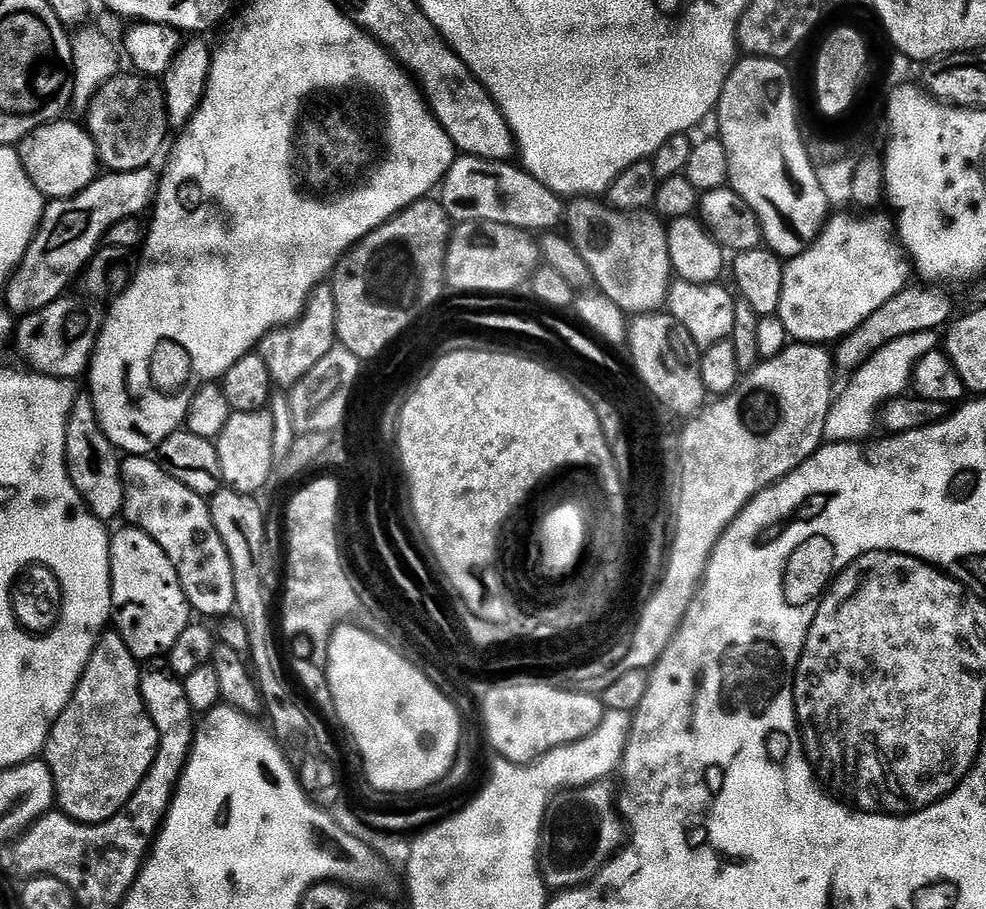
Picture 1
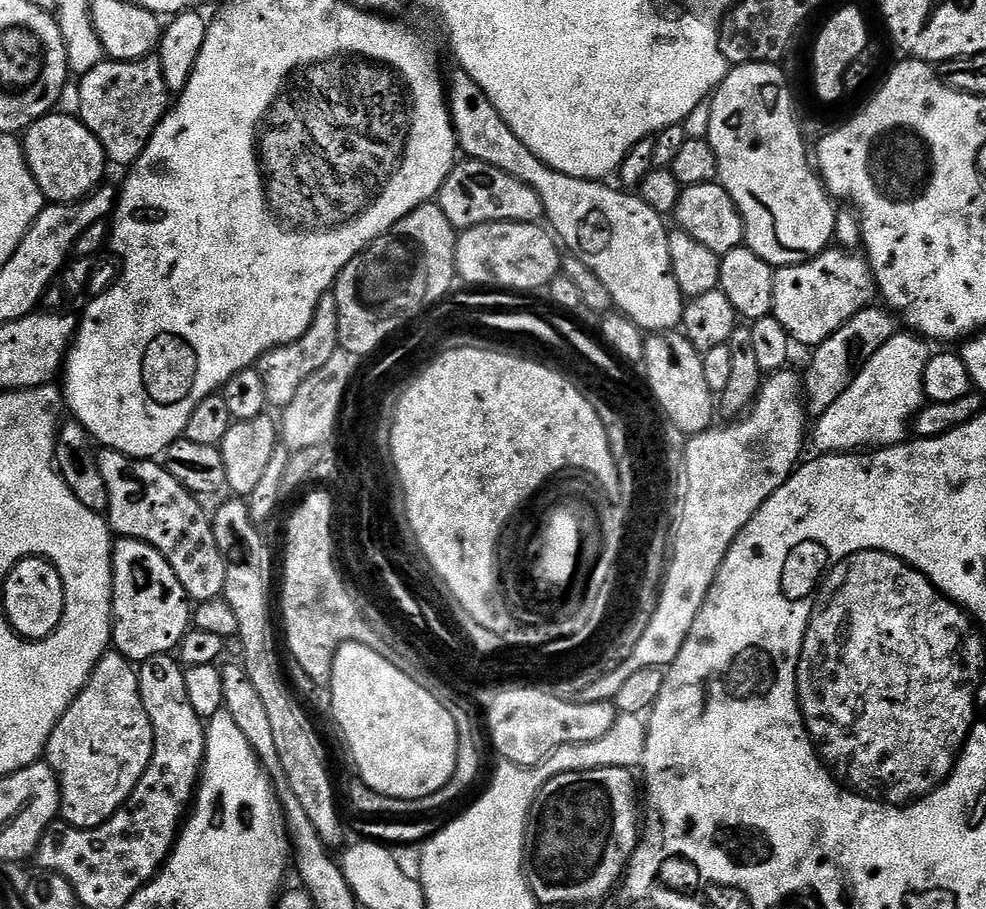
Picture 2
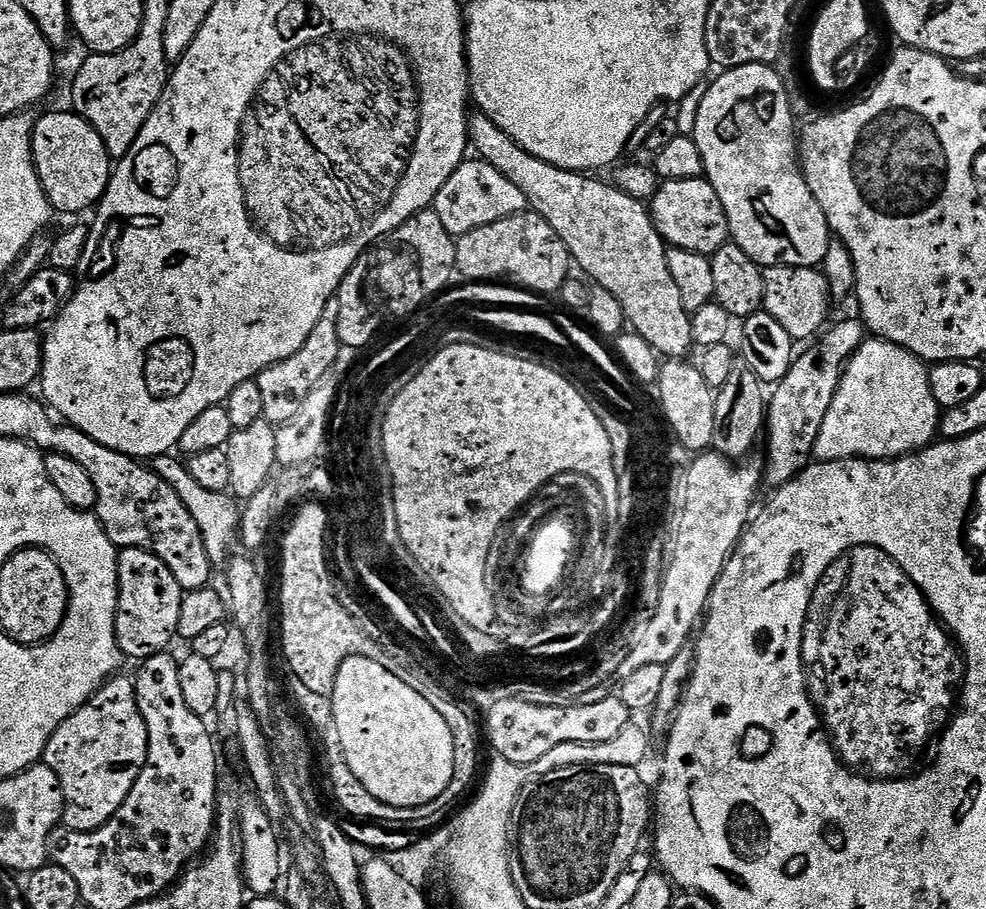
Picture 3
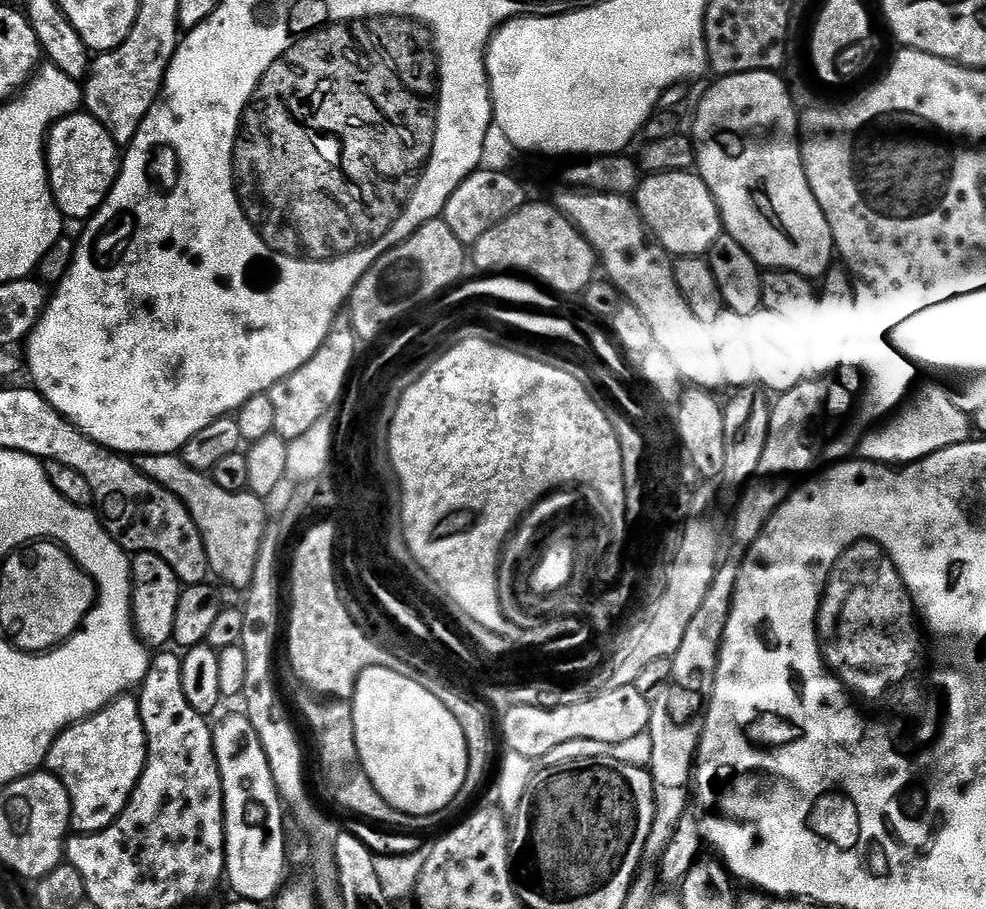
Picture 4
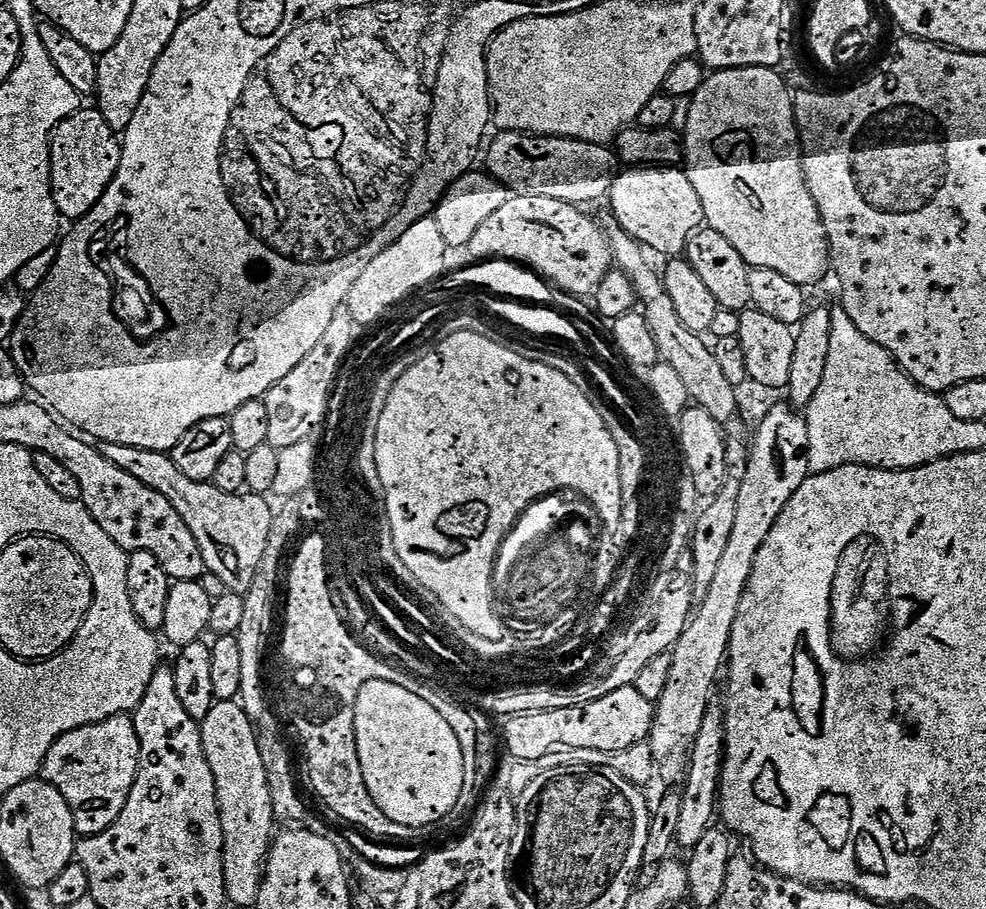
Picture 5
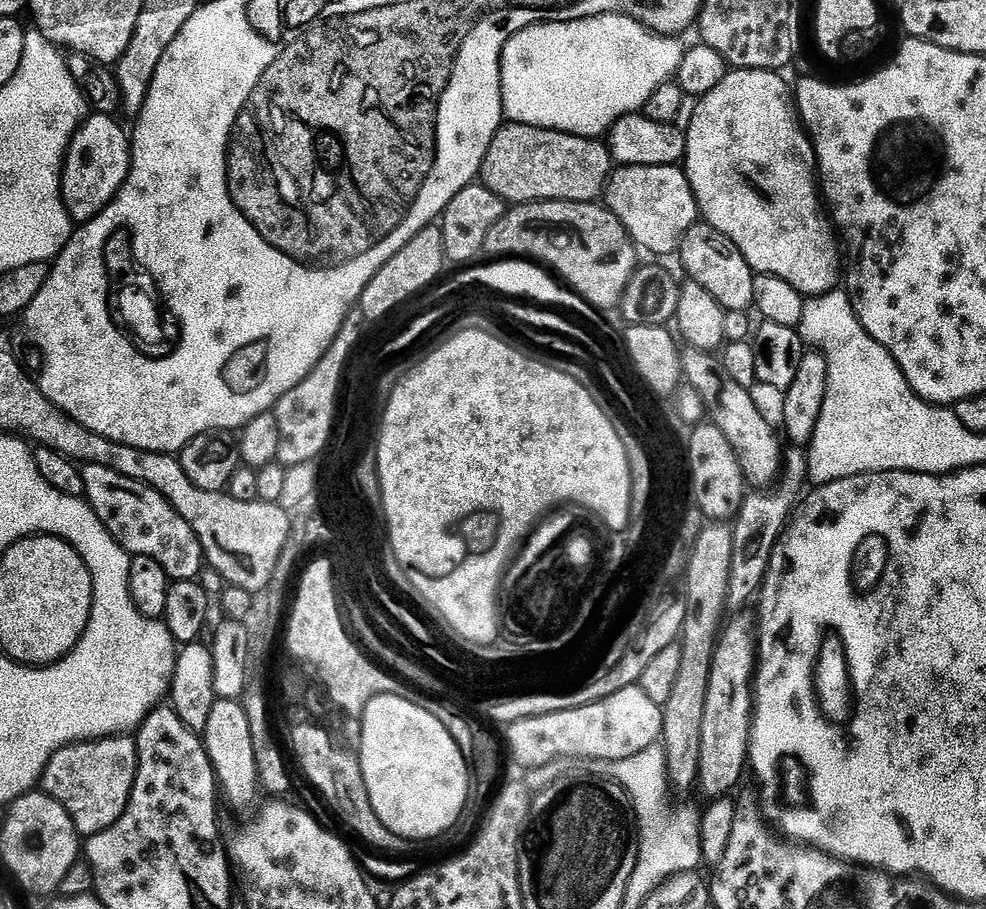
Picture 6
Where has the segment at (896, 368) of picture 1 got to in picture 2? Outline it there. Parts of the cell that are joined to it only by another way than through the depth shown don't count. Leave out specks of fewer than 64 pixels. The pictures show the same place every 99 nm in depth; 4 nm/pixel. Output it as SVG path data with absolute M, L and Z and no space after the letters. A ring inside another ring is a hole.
M897 334L859 365L850 386L818 417L810 432L810 444L820 454L848 454L853 450L875 450L903 444L910 421L924 407L924 371L930 355L929 341L915 334Z

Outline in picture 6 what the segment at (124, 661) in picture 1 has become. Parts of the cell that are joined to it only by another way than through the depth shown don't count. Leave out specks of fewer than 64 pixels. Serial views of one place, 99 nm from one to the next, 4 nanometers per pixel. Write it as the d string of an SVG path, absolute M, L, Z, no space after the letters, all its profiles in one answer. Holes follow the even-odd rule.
M128 734L102 736L98 740L82 740L78 744L67 744L50 758L50 762L40 777L39 787L47 796L53 796L70 814L77 832L87 838L114 826L126 810L132 787L136 781L136 741Z

